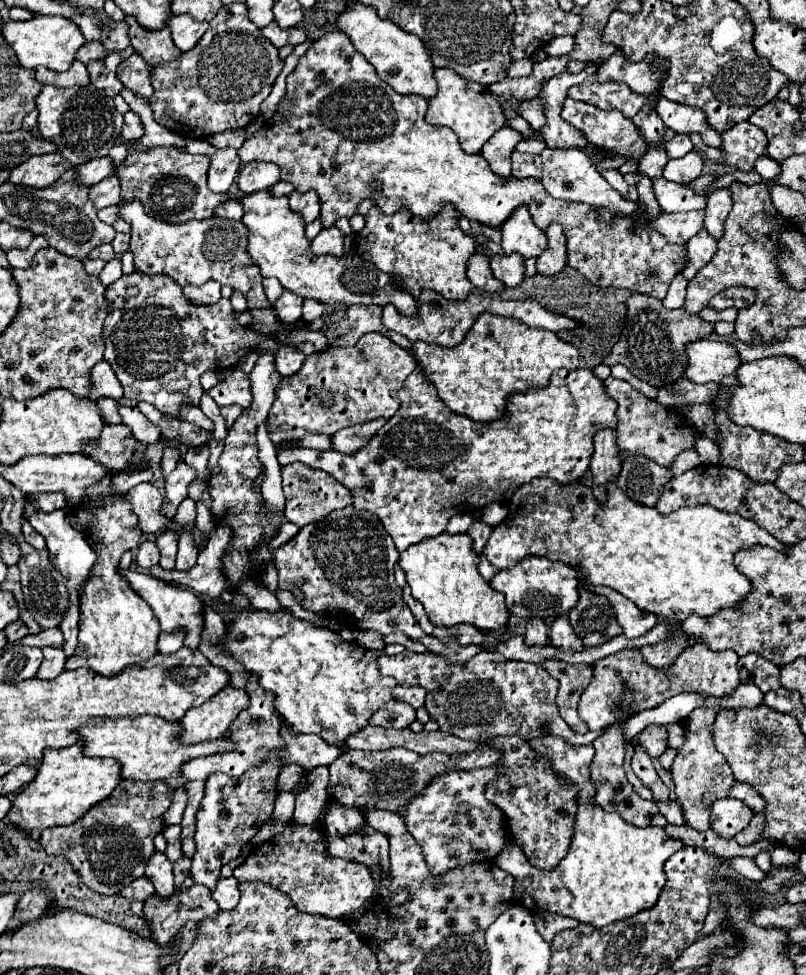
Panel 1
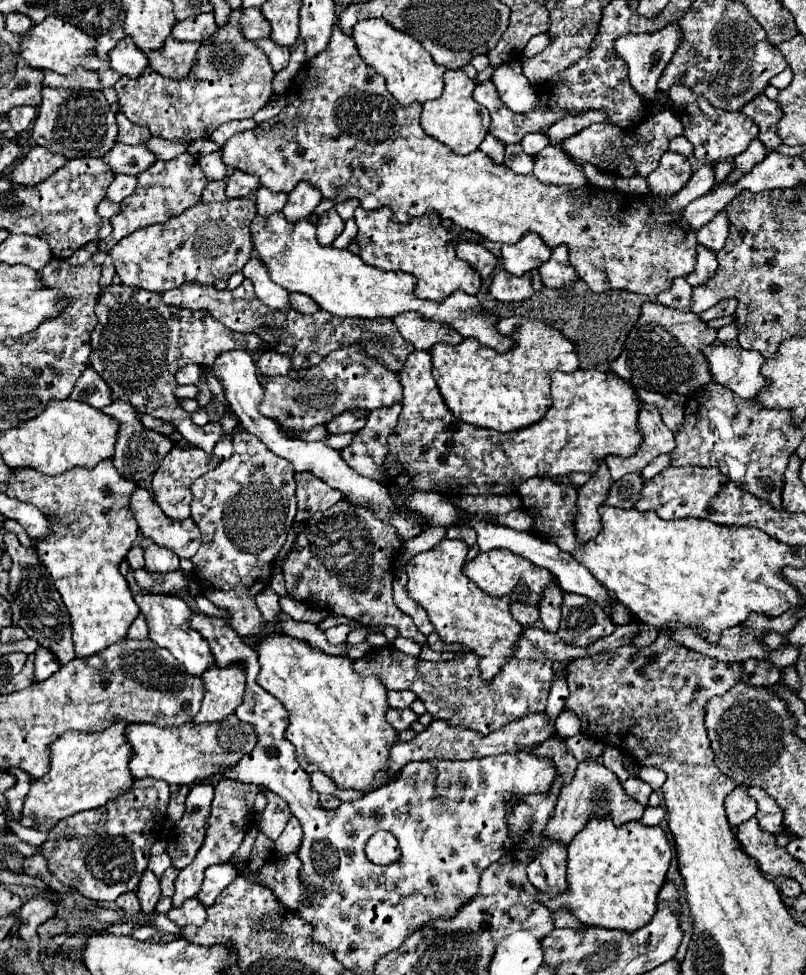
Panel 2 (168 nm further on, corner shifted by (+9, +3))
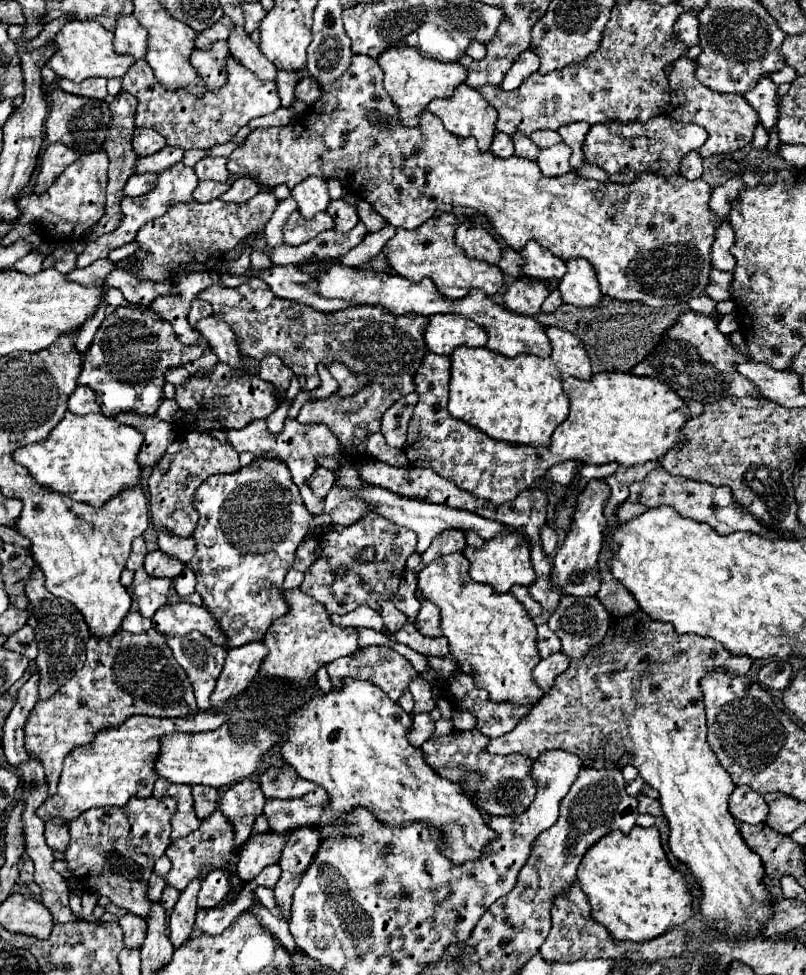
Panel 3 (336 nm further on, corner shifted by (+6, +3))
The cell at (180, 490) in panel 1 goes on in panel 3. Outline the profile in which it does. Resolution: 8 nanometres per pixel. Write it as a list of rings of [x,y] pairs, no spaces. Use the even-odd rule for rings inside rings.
[[[185,432],[175,438],[167,448],[161,462],[153,468],[147,490],[149,490],[149,510],[155,528],[165,528],[177,536],[191,536],[197,528],[197,512],[191,504],[197,486],[211,474],[235,472],[239,470],[239,454],[229,442],[219,442],[207,432]]]

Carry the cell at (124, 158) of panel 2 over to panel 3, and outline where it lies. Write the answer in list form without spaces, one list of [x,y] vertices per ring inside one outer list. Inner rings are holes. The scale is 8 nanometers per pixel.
[[[165,146],[163,150],[151,154],[151,156],[137,156],[137,162],[135,162],[135,172],[137,174],[145,174],[145,172],[163,172],[167,170],[171,164],[179,162],[183,158],[183,150],[181,148],[171,148],[171,146]]]

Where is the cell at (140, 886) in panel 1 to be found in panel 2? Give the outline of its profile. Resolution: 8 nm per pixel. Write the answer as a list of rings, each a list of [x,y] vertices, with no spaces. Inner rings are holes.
[[[126,892],[116,900],[116,906],[126,914],[126,916],[138,916],[140,914],[140,902],[134,892]]]

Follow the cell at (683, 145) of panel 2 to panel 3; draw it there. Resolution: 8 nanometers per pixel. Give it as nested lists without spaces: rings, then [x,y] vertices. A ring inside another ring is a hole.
[[[691,150],[687,156],[683,156],[683,160],[679,164],[679,172],[689,180],[695,180],[701,176],[703,166],[701,166],[701,156],[697,150]]]

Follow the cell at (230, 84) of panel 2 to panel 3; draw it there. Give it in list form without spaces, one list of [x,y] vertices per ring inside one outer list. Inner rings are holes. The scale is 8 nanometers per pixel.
[[[233,56],[225,60],[225,70],[227,70],[227,82],[221,88],[213,92],[207,90],[203,92],[203,96],[195,96],[187,88],[177,88],[177,90],[165,88],[155,78],[151,66],[145,60],[135,62],[123,76],[123,92],[133,94],[139,102],[135,114],[135,126],[159,132],[163,138],[167,138],[169,146],[177,146],[183,150],[211,148],[215,144],[225,144],[233,140],[239,128],[243,128],[249,120],[271,114],[281,106],[275,82],[259,80]]]

